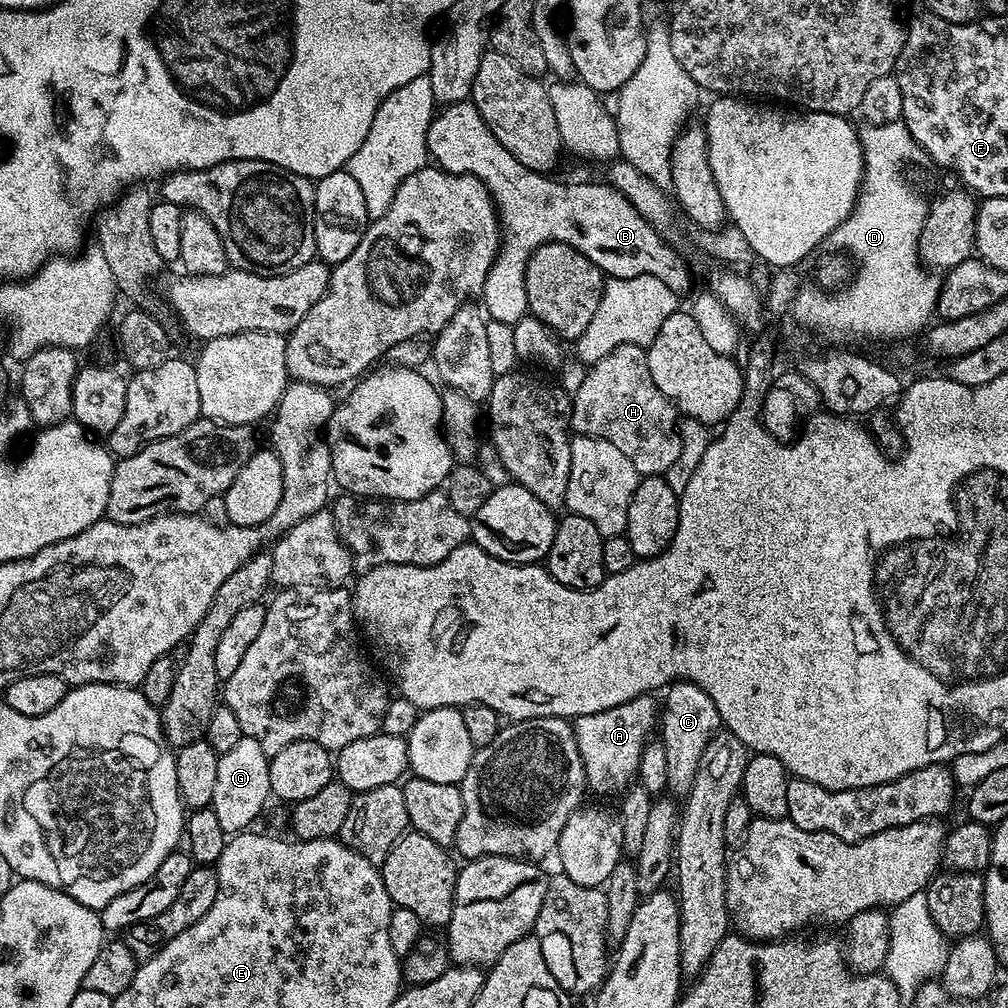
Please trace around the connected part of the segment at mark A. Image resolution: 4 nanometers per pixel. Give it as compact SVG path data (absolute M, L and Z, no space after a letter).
M652 694L630 698L630 702L622 702L598 714L575 717L572 729L578 742L578 754L582 758L585 785L600 796L623 793L637 779L642 750L657 724L658 700Z

